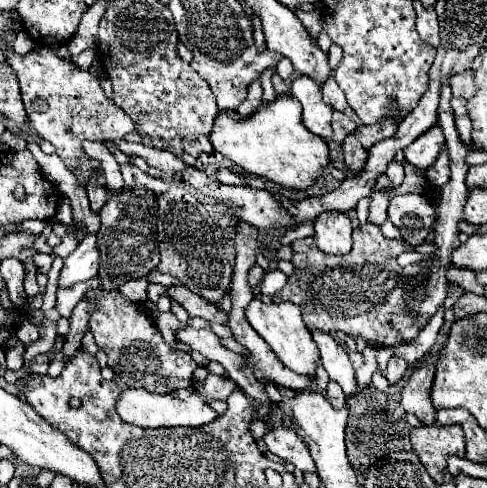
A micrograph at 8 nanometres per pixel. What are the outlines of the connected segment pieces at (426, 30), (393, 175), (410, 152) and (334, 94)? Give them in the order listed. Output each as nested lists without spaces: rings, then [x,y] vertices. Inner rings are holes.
[[[414,1],[414,9],[416,9],[416,29],[420,33],[422,39],[426,39],[426,43],[430,43],[432,47],[438,47],[440,43],[440,25],[438,25],[438,15],[434,11],[434,7],[424,7],[420,1]]]
[[[392,159],[392,161],[388,163],[386,175],[390,177],[392,185],[394,185],[394,187],[398,187],[398,185],[404,181],[404,167],[402,167],[402,163],[398,163],[396,159]]]
[[[432,127],[430,131],[426,131],[424,135],[420,135],[414,143],[410,143],[406,149],[404,149],[404,155],[406,155],[406,161],[416,165],[418,169],[426,171],[438,157],[440,153],[440,147],[444,143],[444,135],[440,131],[440,127]]]
[[[332,75],[322,83],[322,95],[324,95],[324,103],[328,103],[330,107],[334,107],[334,109],[346,113],[352,121],[356,121],[356,125],[360,125],[360,119],[356,117],[356,113],[354,113],[352,107],[348,105],[344,91],[338,87],[338,83],[334,81]]]

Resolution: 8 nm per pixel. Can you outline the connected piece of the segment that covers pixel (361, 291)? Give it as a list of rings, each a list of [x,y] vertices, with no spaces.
[[[368,223],[354,229],[354,247],[344,257],[322,253],[314,237],[294,241],[292,249],[296,271],[288,277],[284,289],[274,295],[274,303],[296,303],[310,331],[318,329],[330,335],[340,331],[352,339],[364,339],[372,347],[394,347],[404,343],[400,333],[392,327],[392,317],[412,315],[412,309],[402,299],[402,287],[398,287],[398,243],[386,239],[380,227]]]

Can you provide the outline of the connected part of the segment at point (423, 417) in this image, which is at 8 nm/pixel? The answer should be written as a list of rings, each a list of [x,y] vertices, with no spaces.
[[[422,365],[414,369],[414,373],[406,381],[400,395],[400,403],[406,409],[406,413],[414,413],[426,425],[432,425],[436,421],[436,415],[434,415],[436,411],[430,401],[430,387],[434,381],[434,371],[436,371],[434,365]]]

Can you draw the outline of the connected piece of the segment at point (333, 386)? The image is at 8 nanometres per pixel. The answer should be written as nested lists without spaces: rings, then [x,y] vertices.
[[[330,381],[330,383],[328,383],[326,397],[328,397],[328,401],[332,403],[332,407],[336,407],[336,409],[344,407],[344,403],[346,403],[346,395],[344,395],[342,387],[340,387],[336,381]]]

